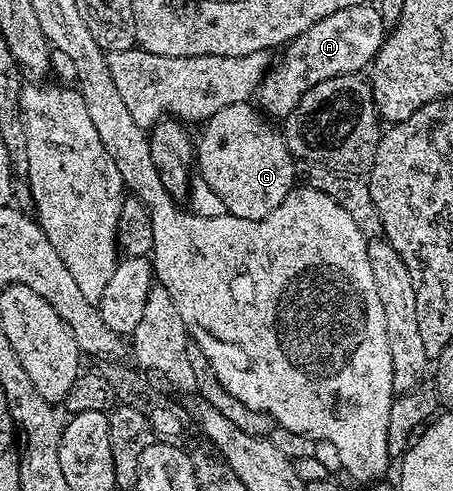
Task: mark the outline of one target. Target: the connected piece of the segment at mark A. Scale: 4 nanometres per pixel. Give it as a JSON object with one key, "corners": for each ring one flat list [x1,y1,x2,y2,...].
{"corners":[[335,16,325,18,308,32,296,36,286,43,282,54,266,71,262,83,256,91,256,106,270,120,285,120,300,104,308,88,316,88,332,76,344,76,365,71,380,52,382,43,388,37,388,27,378,16,372,18,350,18,354,16]]}

